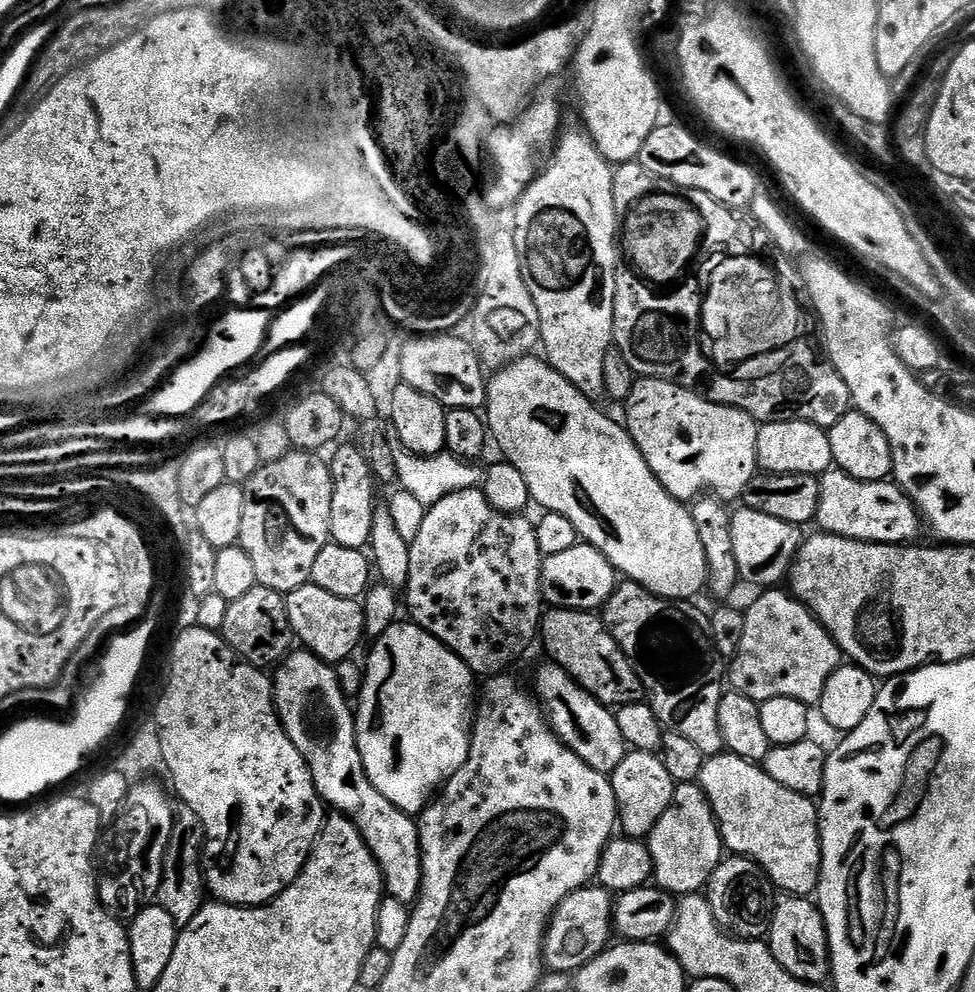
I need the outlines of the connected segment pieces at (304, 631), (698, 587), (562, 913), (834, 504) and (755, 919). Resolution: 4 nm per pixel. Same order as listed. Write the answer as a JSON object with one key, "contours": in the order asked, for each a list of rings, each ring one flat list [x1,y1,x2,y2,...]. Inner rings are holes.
{"contours":[[[311,582,303,584,298,590,287,593,286,610,290,614,290,626,292,627,293,637,297,641,300,640,305,649,324,660,327,664,337,666,344,660,349,659,353,655,351,653,360,644,360,639,365,639,364,631,364,610,360,600,347,600,346,598,338,598,334,594,329,594,327,590,322,590,317,584]],[[529,354,520,360,516,360,513,364,507,364,495,373,496,376,487,381,488,398,486,401,486,423,487,431,490,433,491,439,496,439,496,444,500,447,499,454,505,461,513,464,518,468,519,473,526,478,526,484,529,487,531,499,537,504,541,504,544,512,553,512,554,514,563,514,567,520,571,522,576,531,577,537,583,543,594,546,607,558,607,560,616,567,617,573,621,577,627,578,633,584,640,584,646,590,650,590,656,596,662,596,665,600,687,600,691,601,692,596,696,596,701,591,705,591,708,582,708,566,706,564,706,550,702,548,702,538,698,538,698,526,694,526,694,518,692,517,689,505,683,500,675,500,664,489,662,482,656,480,656,475,650,470,650,466,646,462,646,458,642,454,642,450,638,450,638,446,634,442,634,438,628,432,627,427,623,423,620,424,616,420,611,420,606,413,600,409,599,403,593,402,590,398,586,398,581,394,573,384,569,382,565,376,558,374,558,370,554,370,547,359,541,358,539,355]],[[585,886,567,896,556,907,548,922,548,931,544,933,545,969,575,974,582,966,601,956,614,936,613,907,613,893,599,886]],[[829,470,819,477,820,493,818,494,818,514,815,523,820,524,819,531,830,536,841,536,851,540,865,540,871,544,898,544,908,546,922,532,922,521,917,513,916,505,911,498,900,489,900,485,891,479,878,482,862,482,850,474,839,470]],[[732,854,721,860,708,880,706,895,714,918,725,933,741,940,767,937,778,892,768,875,747,856]]]}

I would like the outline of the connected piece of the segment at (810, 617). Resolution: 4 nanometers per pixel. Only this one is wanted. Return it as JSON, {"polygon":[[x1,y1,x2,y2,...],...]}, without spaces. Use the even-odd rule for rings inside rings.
{"polygon":[[764,590,760,597,746,608,746,630,742,634,742,642,735,656,730,660,731,691,746,694,746,698,765,704,770,698,794,698,809,706,819,705,822,690,826,690,826,682,834,670,842,666,842,653,838,642,822,626,822,622,791,591]]}

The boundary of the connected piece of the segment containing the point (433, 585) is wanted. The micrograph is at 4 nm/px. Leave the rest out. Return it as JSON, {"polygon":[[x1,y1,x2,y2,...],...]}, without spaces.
{"polygon":[[479,487,460,489,457,492,446,494,446,496,442,497,437,504,434,504,428,508,426,518,422,518,422,527,420,529,420,533,418,534,418,538,414,538,414,542,410,544,410,578,408,579,408,587,406,589,406,595,408,595,408,604,406,600,406,612,408,608,409,614,412,615,409,616,411,623,417,624,422,630,429,632,435,640,441,640,443,644,445,644,447,648,453,652,453,654,455,654,458,658,462,658,462,662,466,662,466,666,471,672,480,678,491,678,497,674,503,673,505,670,511,669,508,667,510,667,511,664,514,663,515,660,518,659,519,656,522,655,532,643,535,642,535,640,537,643,538,633,542,628,542,607,540,608,540,604,542,605,542,593,540,590,540,579,542,578,542,566,544,565,545,556,538,550,538,534,536,533,535,523,533,523,531,519,528,521,526,517,527,515,524,514,512,515,510,513,499,512,490,504,490,502,487,501,487,498,485,498,483,491,481,491]]}

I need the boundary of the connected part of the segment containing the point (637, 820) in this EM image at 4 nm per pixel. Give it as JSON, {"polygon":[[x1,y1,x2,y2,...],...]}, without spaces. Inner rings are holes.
{"polygon":[[625,751,622,762,610,773,612,789,616,795,616,815,618,828,631,840,644,840,651,836,658,818,666,814,676,793,677,783,670,776,663,759,654,752]]}

